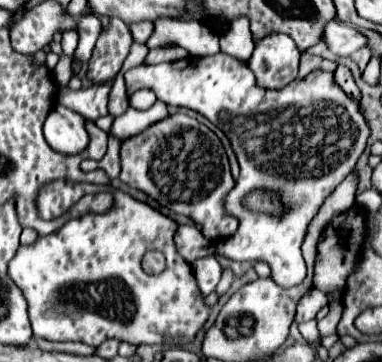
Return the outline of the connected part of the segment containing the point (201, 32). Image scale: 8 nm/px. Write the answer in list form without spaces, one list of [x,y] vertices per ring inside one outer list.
[[[158,19],[155,21],[154,35],[146,41],[146,47],[162,47],[176,43],[184,47],[190,55],[214,55],[220,51],[218,33],[210,31],[196,19]]]

